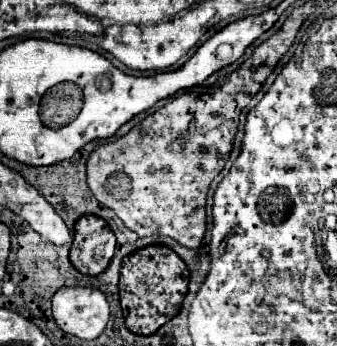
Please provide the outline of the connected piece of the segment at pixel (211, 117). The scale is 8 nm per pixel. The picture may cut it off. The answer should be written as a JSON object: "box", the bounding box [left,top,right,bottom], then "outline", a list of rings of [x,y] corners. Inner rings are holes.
{"box":[87,23,299,249],"outline":[[[287,23],[283,27],[255,47],[253,55],[228,75],[225,84],[217,85],[216,96],[214,86],[209,91],[206,89],[205,97],[204,89],[200,97],[199,88],[196,88],[195,94],[179,94],[167,107],[157,109],[135,125],[127,135],[113,143],[95,147],[87,159],[87,183],[97,201],[113,209],[117,217],[139,237],[161,233],[173,237],[185,247],[197,249],[205,235],[207,189],[213,177],[225,167],[239,125],[239,113],[261,89],[277,61],[289,51],[299,23]],[[191,111],[195,117],[191,123],[195,125],[185,131],[185,113]]]}

